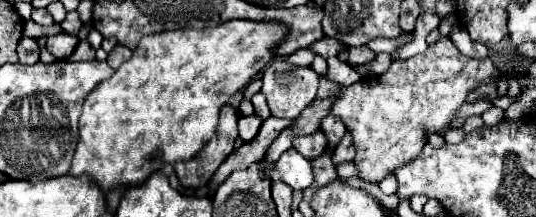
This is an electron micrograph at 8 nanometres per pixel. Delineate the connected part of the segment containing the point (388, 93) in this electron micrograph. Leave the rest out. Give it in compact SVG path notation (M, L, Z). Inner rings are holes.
M441 37L435 45L427 47L427 53L405 61L393 61L387 73L365 77L349 87L337 85L325 75L319 75L315 101L333 99L329 113L341 117L353 137L359 175L365 181L379 183L385 175L393 173L397 165L417 157L427 143L427 133L439 133L451 125L459 107L465 103L467 93L477 87L477 83L489 79L495 81L499 73L501 71L491 59L469 59L459 53L449 37ZM423 119L431 131L423 129Z

